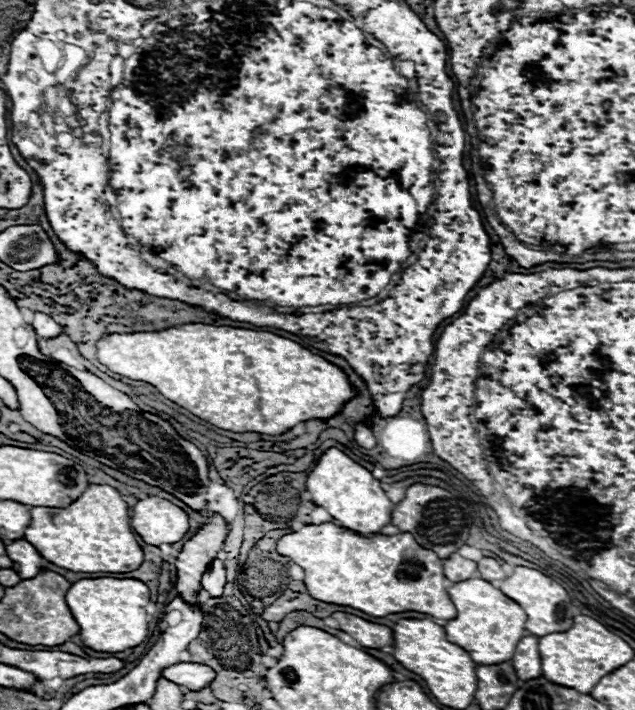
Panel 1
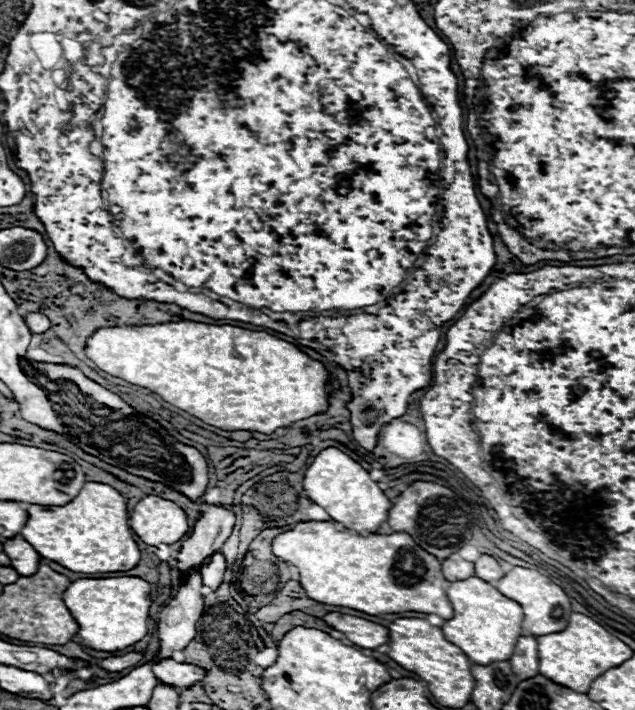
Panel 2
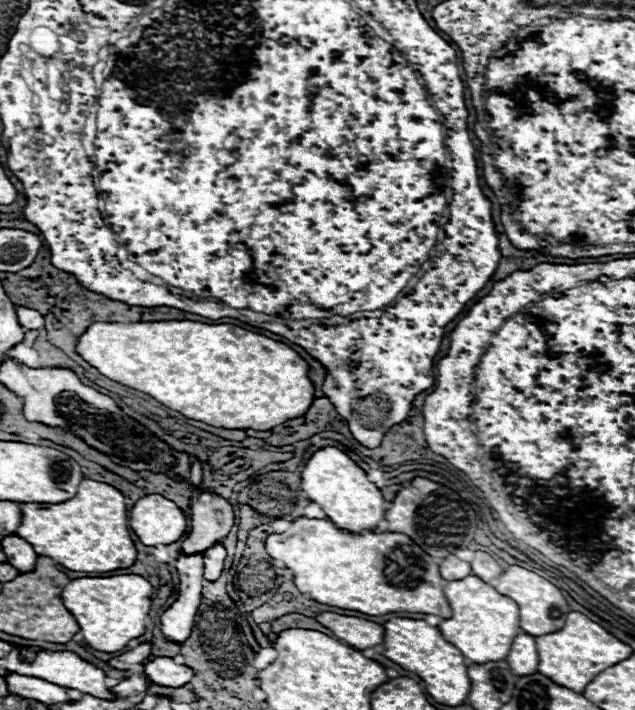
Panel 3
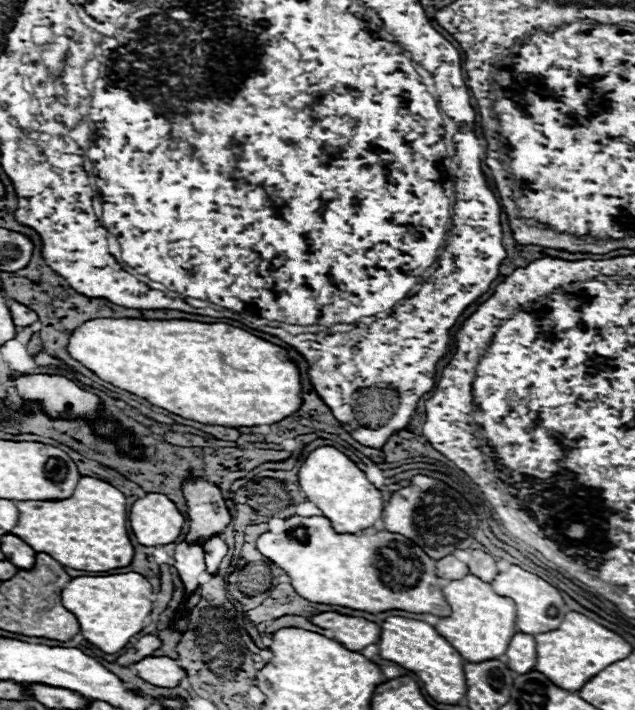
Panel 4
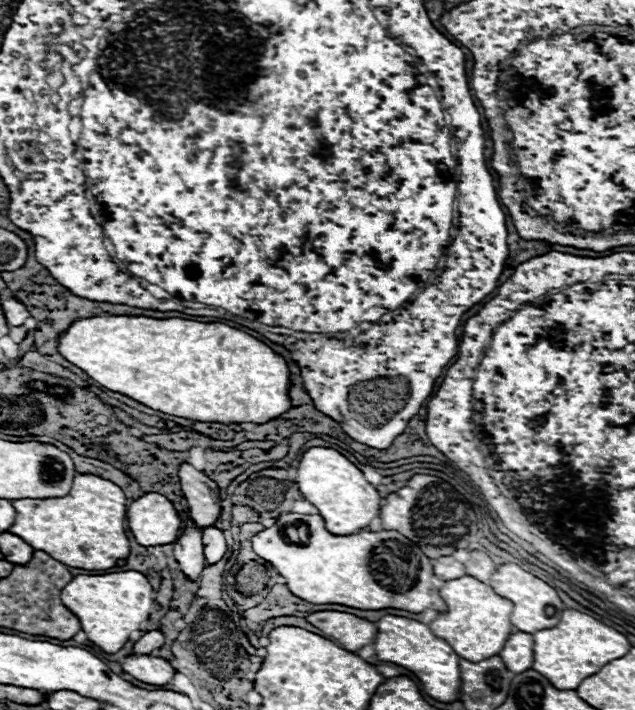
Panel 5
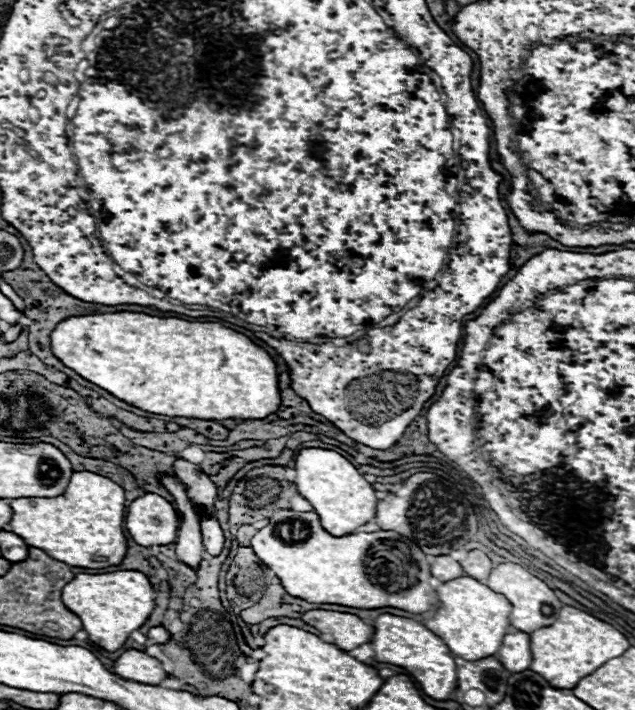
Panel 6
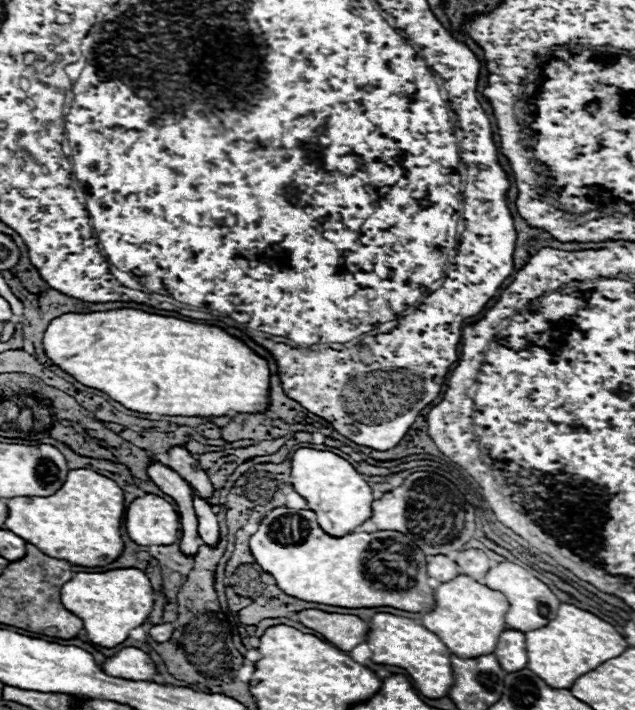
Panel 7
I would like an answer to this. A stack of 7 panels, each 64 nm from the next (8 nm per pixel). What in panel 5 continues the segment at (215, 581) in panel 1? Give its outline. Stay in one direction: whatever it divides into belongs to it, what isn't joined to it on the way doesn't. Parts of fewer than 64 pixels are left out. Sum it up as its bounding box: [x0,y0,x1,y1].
[202,526,226,562]

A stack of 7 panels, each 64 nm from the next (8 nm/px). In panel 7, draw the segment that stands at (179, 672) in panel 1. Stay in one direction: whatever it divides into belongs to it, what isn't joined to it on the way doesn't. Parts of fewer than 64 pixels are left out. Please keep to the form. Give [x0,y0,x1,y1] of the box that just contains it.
[100,646,156,680]

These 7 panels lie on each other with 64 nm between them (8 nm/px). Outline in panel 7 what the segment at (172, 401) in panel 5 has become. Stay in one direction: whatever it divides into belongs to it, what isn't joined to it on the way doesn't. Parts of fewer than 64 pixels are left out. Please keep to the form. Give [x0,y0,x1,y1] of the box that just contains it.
[42,308,268,416]

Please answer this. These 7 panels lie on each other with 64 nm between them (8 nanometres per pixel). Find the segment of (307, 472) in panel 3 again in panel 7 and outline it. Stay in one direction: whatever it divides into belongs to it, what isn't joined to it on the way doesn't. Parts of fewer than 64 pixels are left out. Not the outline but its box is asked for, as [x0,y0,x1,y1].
[290,448,372,538]

